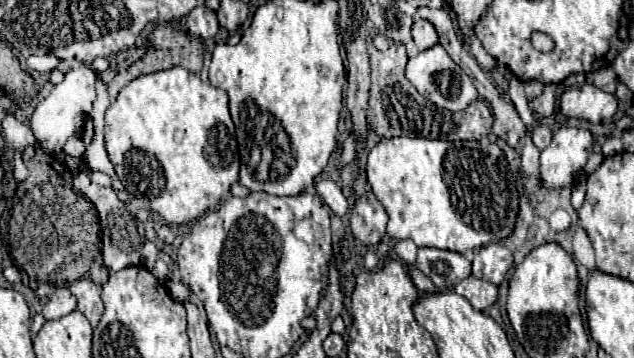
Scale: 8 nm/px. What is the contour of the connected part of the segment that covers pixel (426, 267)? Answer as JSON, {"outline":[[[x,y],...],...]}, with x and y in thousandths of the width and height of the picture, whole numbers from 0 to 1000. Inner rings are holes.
{"outline":[[[661,693],[655,749],[661,749],[689,804],[699,810],[711,810],[743,765],[743,732],[730,709],[692,693]]]}

